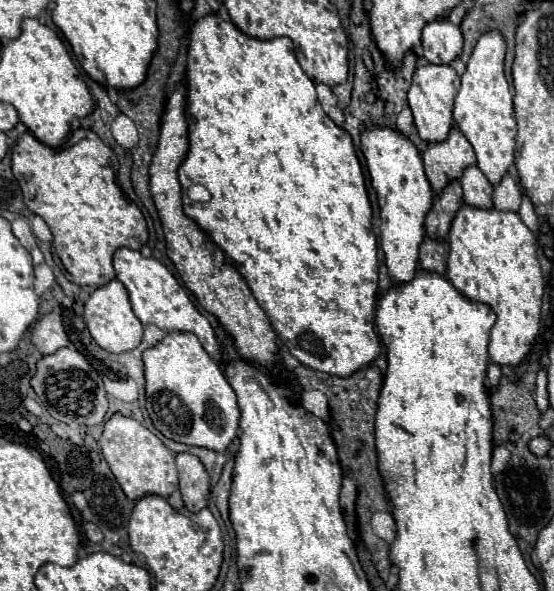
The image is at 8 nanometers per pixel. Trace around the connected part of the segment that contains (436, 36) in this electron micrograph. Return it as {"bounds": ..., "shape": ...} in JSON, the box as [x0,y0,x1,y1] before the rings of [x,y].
{"bounds":[422,20,462,64],"shape":[[[450,20],[428,22],[422,30],[424,58],[432,64],[450,64],[462,52],[462,32]]]}

